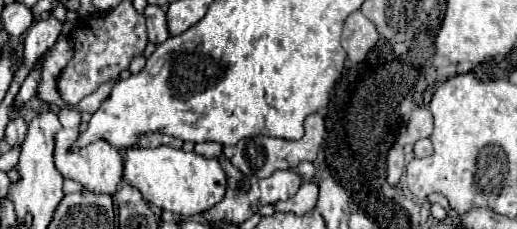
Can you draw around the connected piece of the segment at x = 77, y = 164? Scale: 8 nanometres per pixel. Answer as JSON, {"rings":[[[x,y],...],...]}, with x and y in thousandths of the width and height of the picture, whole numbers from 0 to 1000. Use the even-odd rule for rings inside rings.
{"rings":[[[133,476],[114,485],[114,528],[122,546],[122,563],[106,598],[106,721],[110,721],[114,755],[130,782],[157,799],[161,825],[168,825],[168,834],[219,852],[238,782],[238,686],[230,677],[230,659],[222,642],[215,642],[207,616],[191,616],[191,624],[168,633],[153,668],[137,668],[133,642],[141,624],[141,598],[133,598]]]}

